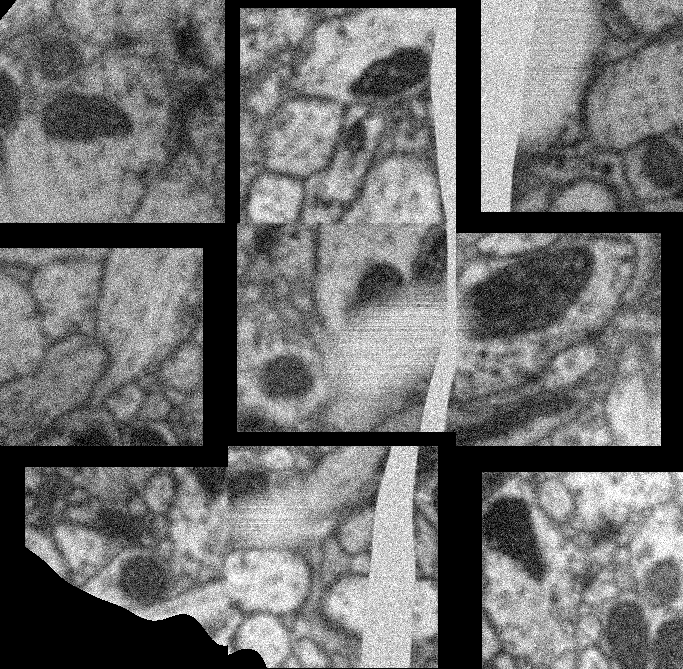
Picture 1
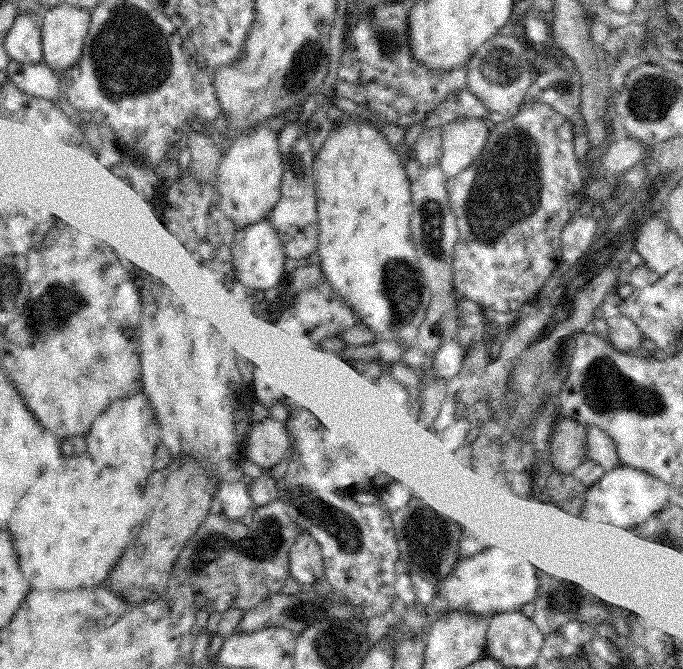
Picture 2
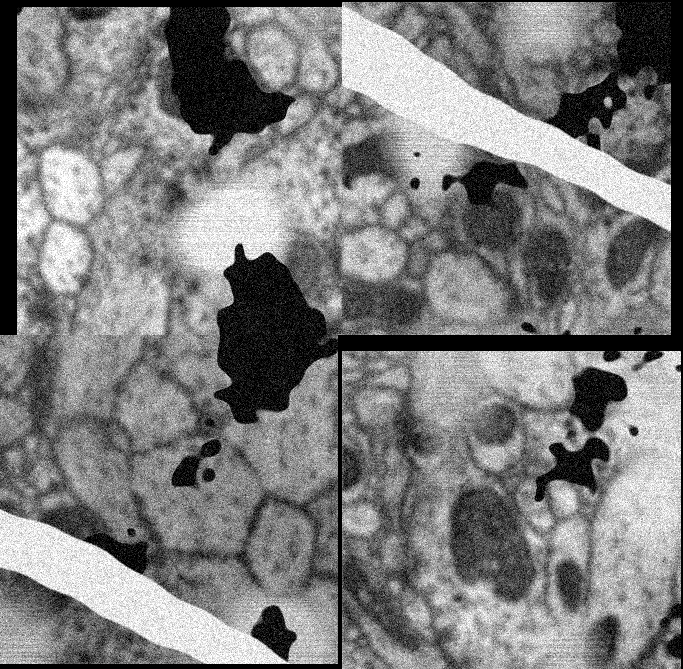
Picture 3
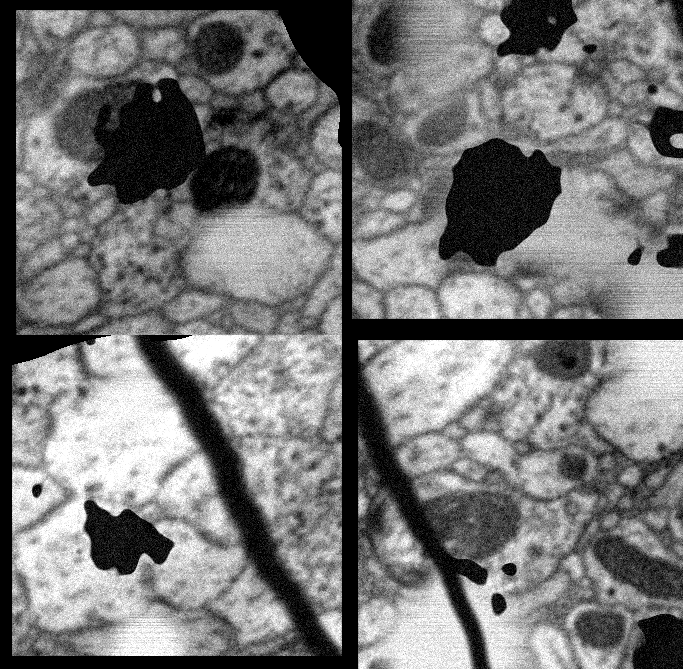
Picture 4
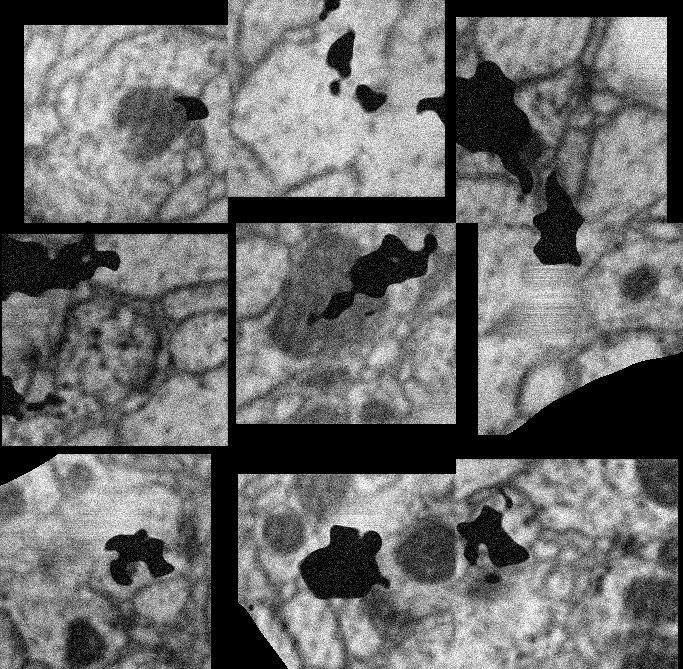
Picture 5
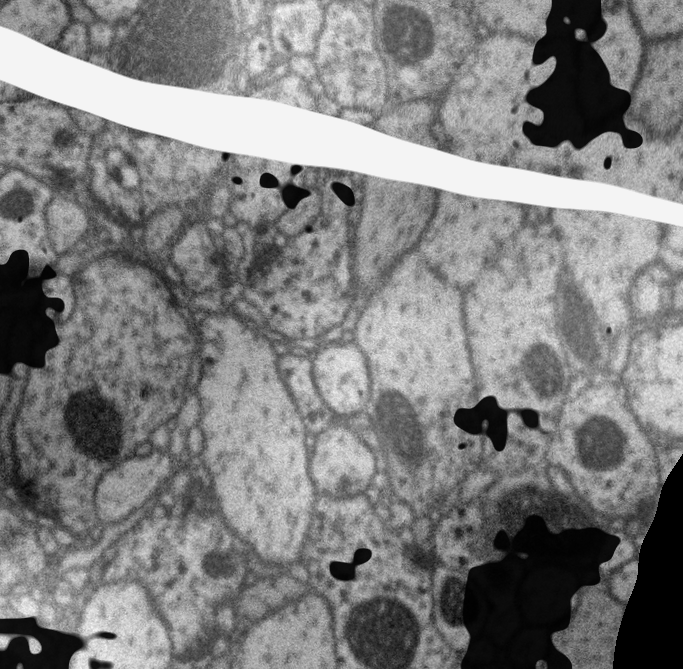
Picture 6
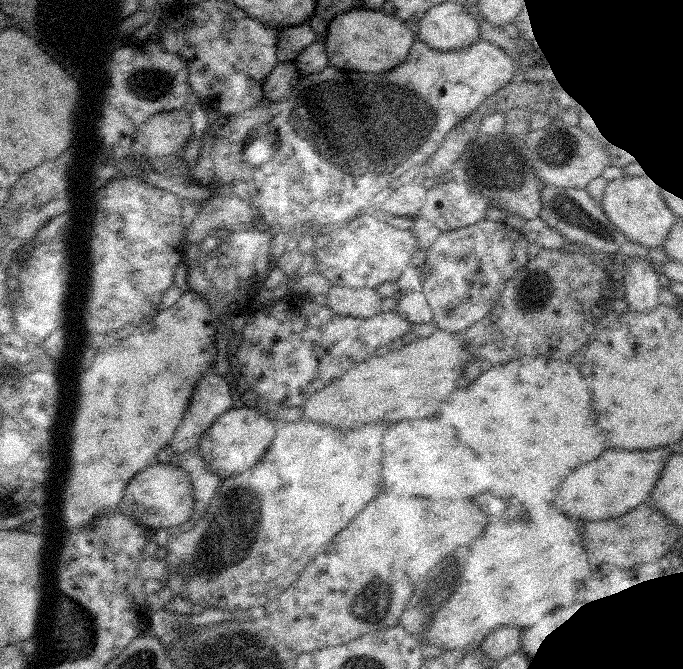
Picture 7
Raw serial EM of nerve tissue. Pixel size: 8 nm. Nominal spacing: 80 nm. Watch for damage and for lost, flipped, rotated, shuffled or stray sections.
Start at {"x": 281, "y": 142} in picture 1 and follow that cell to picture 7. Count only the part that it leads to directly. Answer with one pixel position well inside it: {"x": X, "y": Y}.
{"x": 159, "y": 497}

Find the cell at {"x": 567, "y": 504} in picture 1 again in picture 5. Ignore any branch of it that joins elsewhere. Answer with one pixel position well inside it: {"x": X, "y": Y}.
{"x": 160, "y": 602}

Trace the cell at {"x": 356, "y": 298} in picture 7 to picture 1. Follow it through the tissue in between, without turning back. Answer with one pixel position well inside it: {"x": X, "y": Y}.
{"x": 182, "y": 371}

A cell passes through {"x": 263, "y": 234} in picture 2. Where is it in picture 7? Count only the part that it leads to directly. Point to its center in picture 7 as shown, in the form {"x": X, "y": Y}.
{"x": 235, "y": 442}

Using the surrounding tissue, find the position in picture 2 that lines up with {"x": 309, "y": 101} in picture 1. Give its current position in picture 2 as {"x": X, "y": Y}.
{"x": 235, "y": 149}

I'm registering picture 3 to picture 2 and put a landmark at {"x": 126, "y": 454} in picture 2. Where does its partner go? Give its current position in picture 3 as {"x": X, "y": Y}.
{"x": 158, "y": 436}

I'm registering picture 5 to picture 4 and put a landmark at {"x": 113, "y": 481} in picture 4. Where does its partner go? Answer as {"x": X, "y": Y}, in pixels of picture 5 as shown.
{"x": 381, "y": 151}

